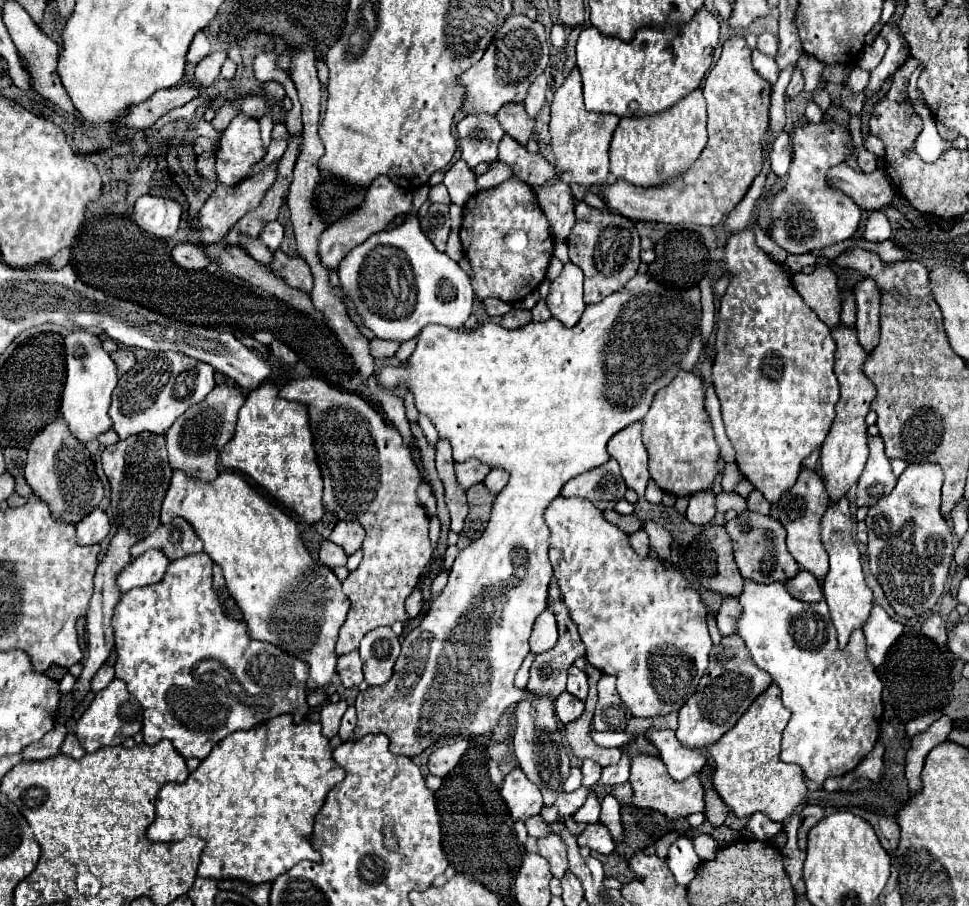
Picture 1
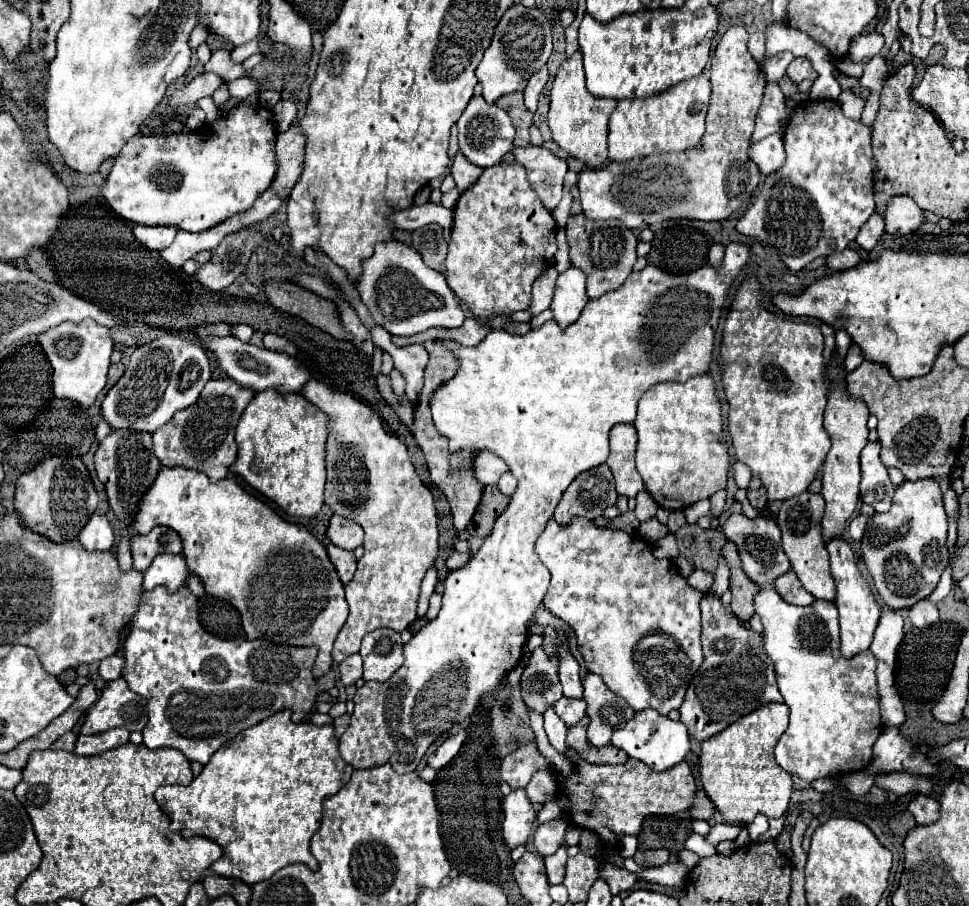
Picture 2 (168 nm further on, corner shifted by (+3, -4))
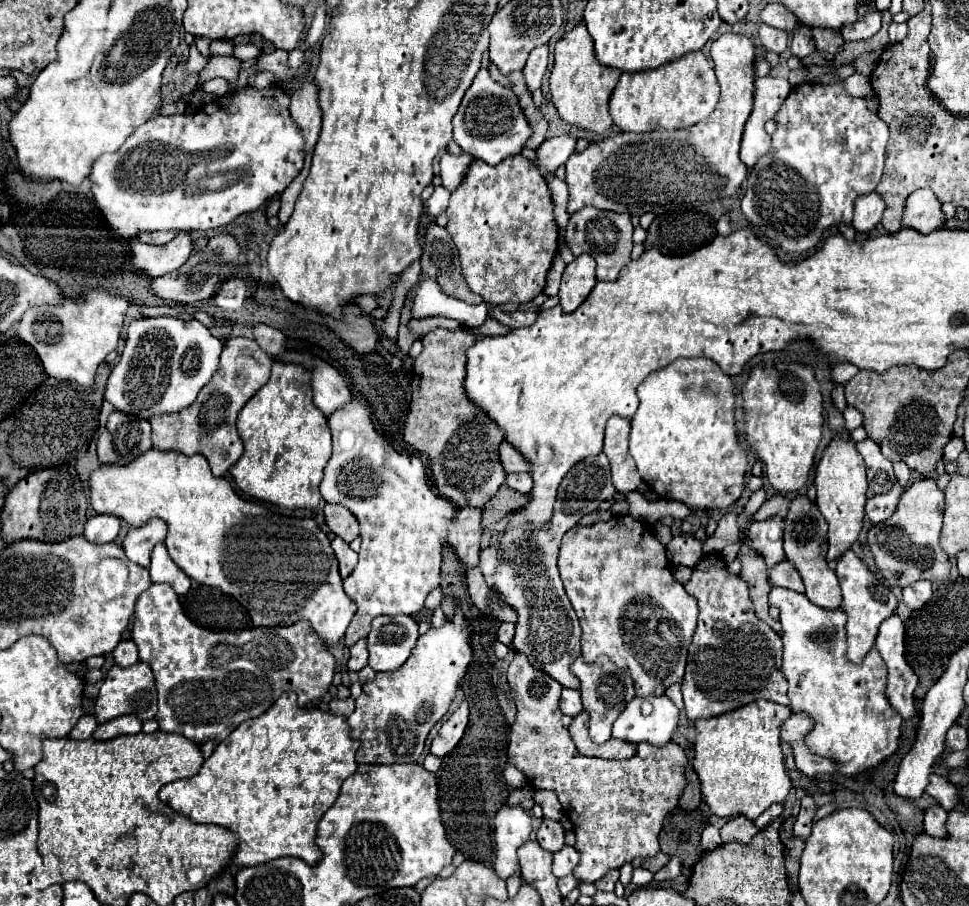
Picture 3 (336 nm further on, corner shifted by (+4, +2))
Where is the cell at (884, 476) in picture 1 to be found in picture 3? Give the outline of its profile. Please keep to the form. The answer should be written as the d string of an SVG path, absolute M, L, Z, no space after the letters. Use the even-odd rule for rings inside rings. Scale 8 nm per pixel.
M863 439L859 443L855 443L857 451L861 453L865 467L867 467L867 481L869 487L875 493L885 493L893 487L895 483L895 475L893 475L893 463L881 455L881 449L875 441L871 439Z

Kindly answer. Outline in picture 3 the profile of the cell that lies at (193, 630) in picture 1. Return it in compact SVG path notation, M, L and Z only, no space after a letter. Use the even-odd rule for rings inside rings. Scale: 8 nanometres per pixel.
M153 583L147 591L143 591L135 603L135 621L133 621L133 641L137 643L139 647L139 659L147 661L155 673L155 683L157 683L157 693L159 693L159 713L157 713L157 721L159 721L159 729L161 731L167 731L167 733L179 733L199 745L207 743L207 741L217 741L221 743L237 725L241 725L243 721L247 719L253 719L253 717L259 717L261 713L265 713L277 699L281 693L293 689L295 695L297 695L297 703L299 707L305 707L309 705L311 701L315 699L321 699L327 691L329 691L329 685L333 681L333 673L335 673L335 657L329 653L329 649L325 647L325 641L311 629L311 623L309 621L297 621L293 625L285 625L285 627L253 627L253 629L243 629L243 631L235 631L235 633L229 633L229 631L207 631L207 629L201 629L197 627L195 623L191 623L183 609L181 609L181 603L179 603L179 597L175 595L175 591L171 589L171 585L167 583Z

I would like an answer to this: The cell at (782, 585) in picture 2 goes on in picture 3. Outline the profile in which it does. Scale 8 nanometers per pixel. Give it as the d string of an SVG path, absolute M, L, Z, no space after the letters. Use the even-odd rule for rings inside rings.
M787 559L769 571L769 579L771 579L771 585L775 585L775 587L785 587L785 589L791 589L797 593L805 591L797 569Z

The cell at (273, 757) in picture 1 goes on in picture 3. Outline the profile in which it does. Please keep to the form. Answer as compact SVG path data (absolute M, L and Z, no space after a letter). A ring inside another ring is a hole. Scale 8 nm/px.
M285 691L267 713L243 721L243 725L221 741L195 777L167 783L159 791L159 799L195 823L213 823L237 833L241 839L233 859L237 867L253 867L285 855L295 855L309 867L315 867L321 859L321 851L315 843L317 825L339 797L343 781L355 773L355 753L359 745L361 743L351 737L347 717L321 709L303 709L297 705L295 693Z

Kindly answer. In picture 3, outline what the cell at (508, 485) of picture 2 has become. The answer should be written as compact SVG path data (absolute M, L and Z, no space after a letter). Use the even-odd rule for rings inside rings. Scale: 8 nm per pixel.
M509 473L507 487L515 489L519 493L529 493L533 487L533 477L531 477L531 473Z

